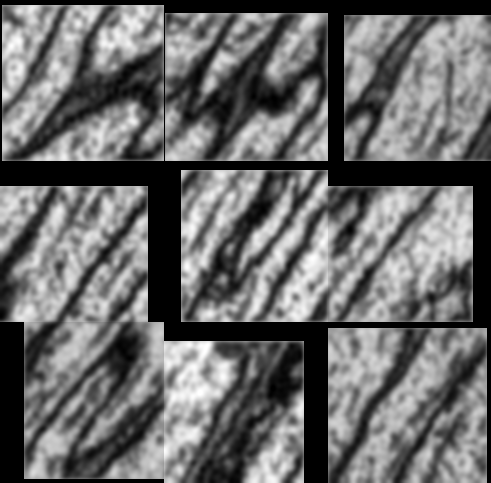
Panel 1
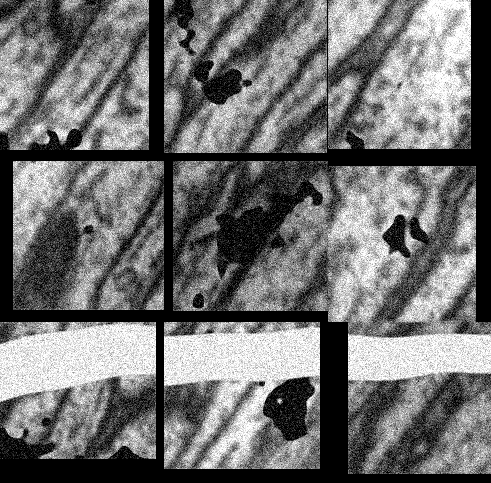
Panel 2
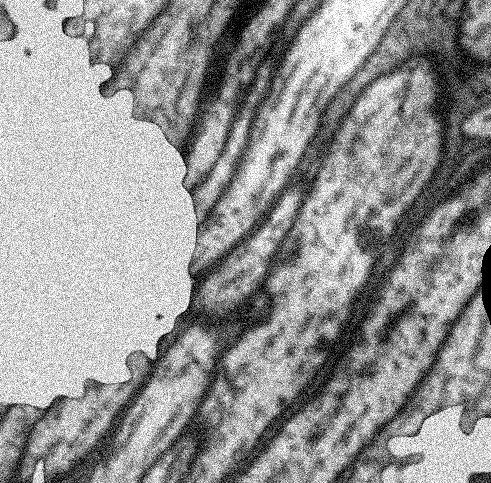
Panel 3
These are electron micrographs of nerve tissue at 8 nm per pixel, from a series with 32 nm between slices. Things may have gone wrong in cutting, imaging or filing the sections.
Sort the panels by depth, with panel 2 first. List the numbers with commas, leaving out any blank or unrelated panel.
2, 1, 3

